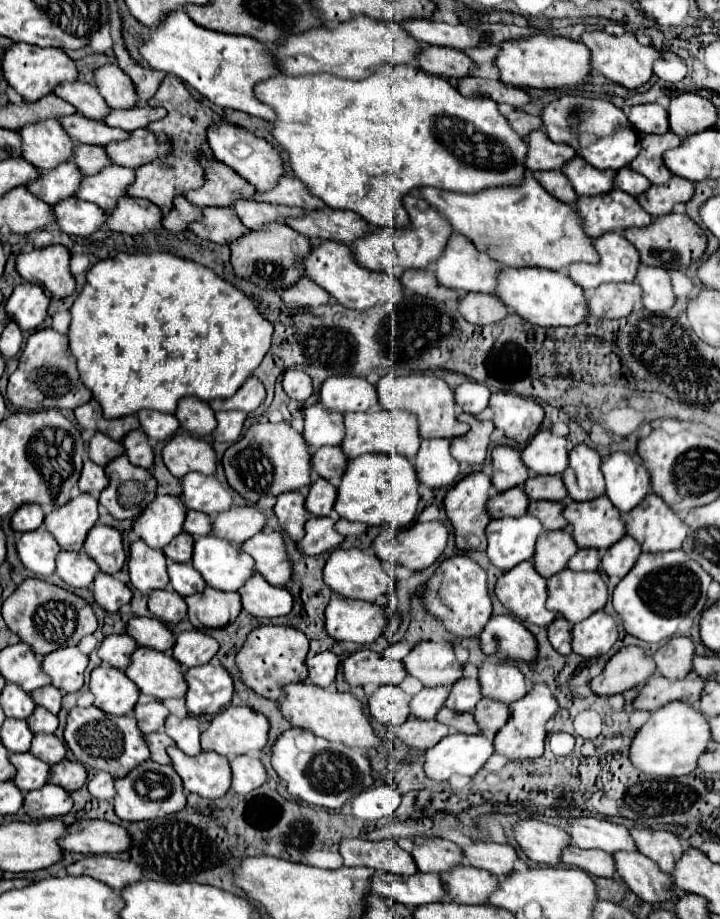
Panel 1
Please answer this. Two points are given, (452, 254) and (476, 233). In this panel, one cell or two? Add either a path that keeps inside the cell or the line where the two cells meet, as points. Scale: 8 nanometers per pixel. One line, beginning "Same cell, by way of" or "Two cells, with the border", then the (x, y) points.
Two cells, with the border (454, 232), (467, 237), (476, 247), (477, 251), (490, 255), (491, 259), (500, 264)

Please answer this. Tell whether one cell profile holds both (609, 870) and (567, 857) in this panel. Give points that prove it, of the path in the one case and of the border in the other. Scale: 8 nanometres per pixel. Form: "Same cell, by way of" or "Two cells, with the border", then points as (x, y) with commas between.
Same cell, by way of (588, 861)

